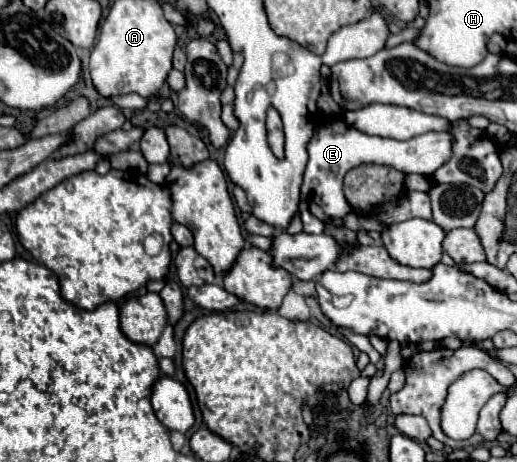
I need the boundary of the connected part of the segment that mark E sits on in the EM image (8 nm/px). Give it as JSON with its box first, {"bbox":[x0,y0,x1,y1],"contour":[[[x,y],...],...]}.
{"bbox":[302,117,452,217],"contour":[[[334,117],[318,123],[314,127],[314,135],[308,143],[308,165],[302,175],[302,199],[314,201],[322,207],[322,211],[330,217],[344,217],[352,211],[350,205],[344,203],[342,195],[342,179],[346,171],[358,165],[386,165],[394,167],[402,173],[420,173],[424,177],[432,177],[438,167],[442,167],[452,157],[452,135],[450,133],[424,133],[408,141],[396,141],[396,139],[384,139],[384,137],[372,137],[366,135],[350,125],[346,121]]]}

